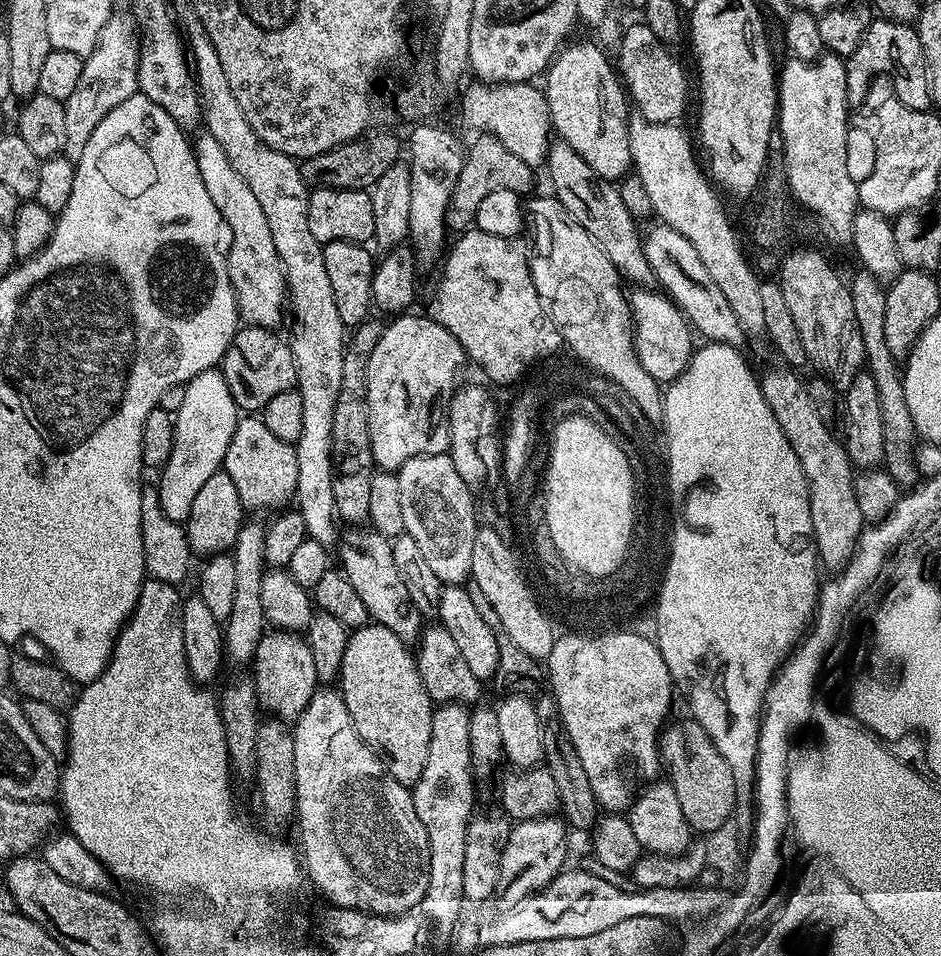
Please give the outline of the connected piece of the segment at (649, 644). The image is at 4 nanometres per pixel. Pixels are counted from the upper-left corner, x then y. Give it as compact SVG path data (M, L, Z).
M572 630L567 636L557 635L546 667L548 680L552 683L550 694L558 702L564 729L566 734L570 734L570 742L574 742L574 750L578 750L578 762L582 762L586 778L590 778L590 790L594 790L597 805L612 814L623 813L637 795L640 780L655 781L662 772L660 733L669 719L672 692L674 696L666 658L662 658L655 639L648 637L647 640L633 630L626 630L622 636L607 636L603 640L579 639Z

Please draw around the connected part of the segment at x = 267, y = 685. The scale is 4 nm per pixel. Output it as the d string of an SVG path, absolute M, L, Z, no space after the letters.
M265 631L252 659L250 675L256 684L256 699L260 701L261 709L285 722L294 722L298 719L318 691L314 657L310 654L310 646L303 635L295 632Z

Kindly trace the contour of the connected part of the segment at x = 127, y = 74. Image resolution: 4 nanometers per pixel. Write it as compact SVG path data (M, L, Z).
M113 11L110 22L102 28L98 36L98 46L84 57L82 78L74 88L74 94L64 101L66 110L66 146L63 155L72 163L79 163L82 153L98 127L98 122L114 110L114 106L122 106L126 98L137 95L140 83L138 82L138 62L140 61L140 42L138 25L135 15L131 11Z

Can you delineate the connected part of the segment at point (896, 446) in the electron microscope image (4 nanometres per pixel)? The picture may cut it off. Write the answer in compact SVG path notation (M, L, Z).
M863 270L857 273L857 276L850 280L850 291L854 302L854 318L858 322L858 334L862 334L864 362L867 371L872 373L874 386L878 386L878 394L882 402L883 467L892 475L892 480L897 486L904 486L904 484L912 486L917 483L918 460L914 455L914 448L912 452L912 436L917 435L917 430L910 418L910 406L906 406L901 369L890 354L890 348L886 346L886 288L878 278L874 278L874 274Z

